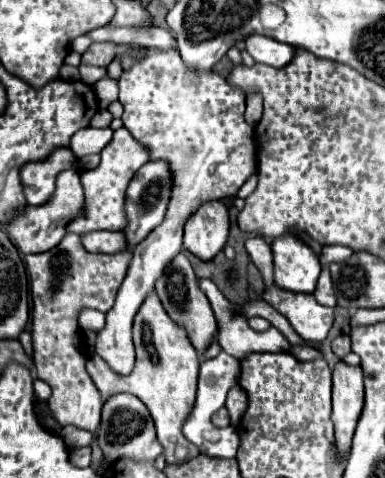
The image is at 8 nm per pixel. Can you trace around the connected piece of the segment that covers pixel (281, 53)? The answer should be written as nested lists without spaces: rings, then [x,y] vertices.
[[[263,34],[249,36],[245,40],[245,46],[255,62],[267,64],[273,68],[281,68],[281,66],[289,64],[289,58],[293,58],[293,48],[289,48],[289,44],[277,42],[273,38],[263,36]]]

